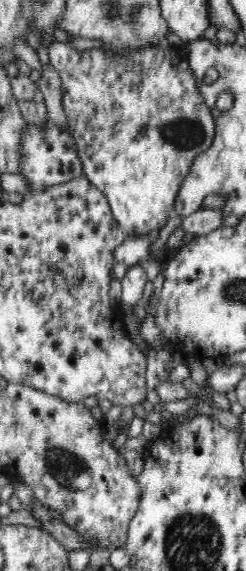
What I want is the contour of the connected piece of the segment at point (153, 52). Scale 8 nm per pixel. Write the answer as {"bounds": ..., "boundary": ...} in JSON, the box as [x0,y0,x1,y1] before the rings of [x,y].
{"bounds":[47,42,215,237],"boundary":[[[52,42],[47,52],[50,65],[61,77],[67,127],[77,146],[84,177],[104,193],[127,237],[156,235],[174,211],[181,183],[195,157],[210,149],[215,136],[215,117],[197,88],[188,61],[180,61],[170,47],[159,45],[118,58],[103,48],[77,50],[66,42]]]}

